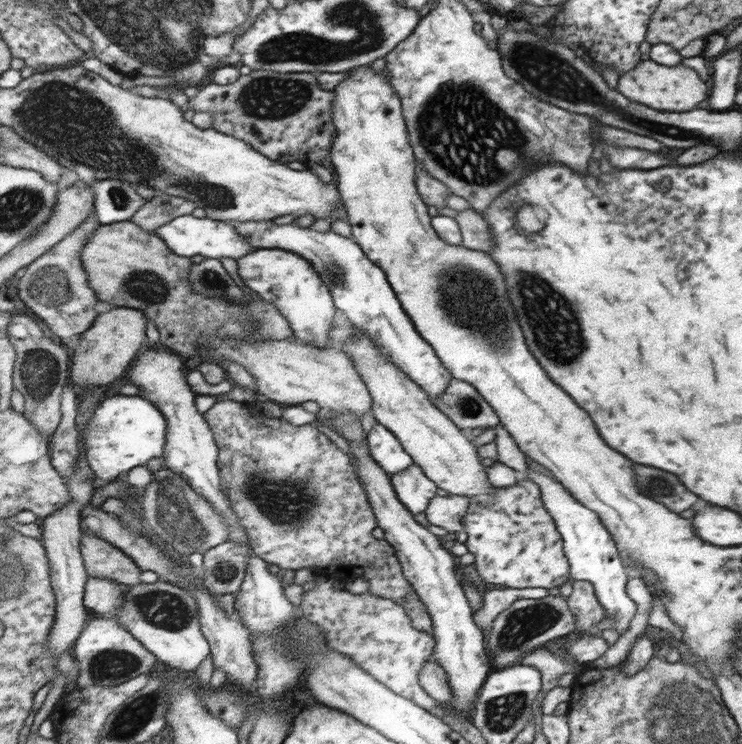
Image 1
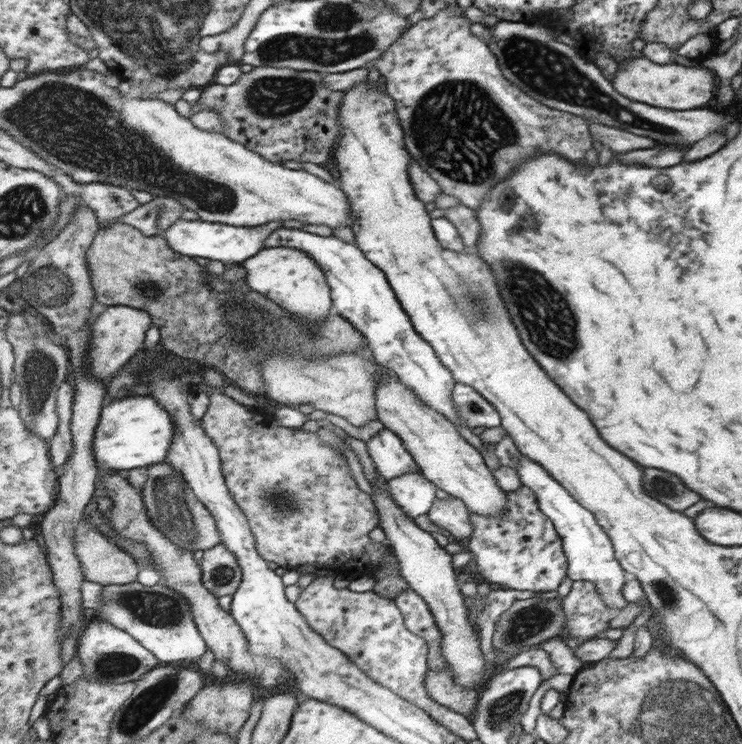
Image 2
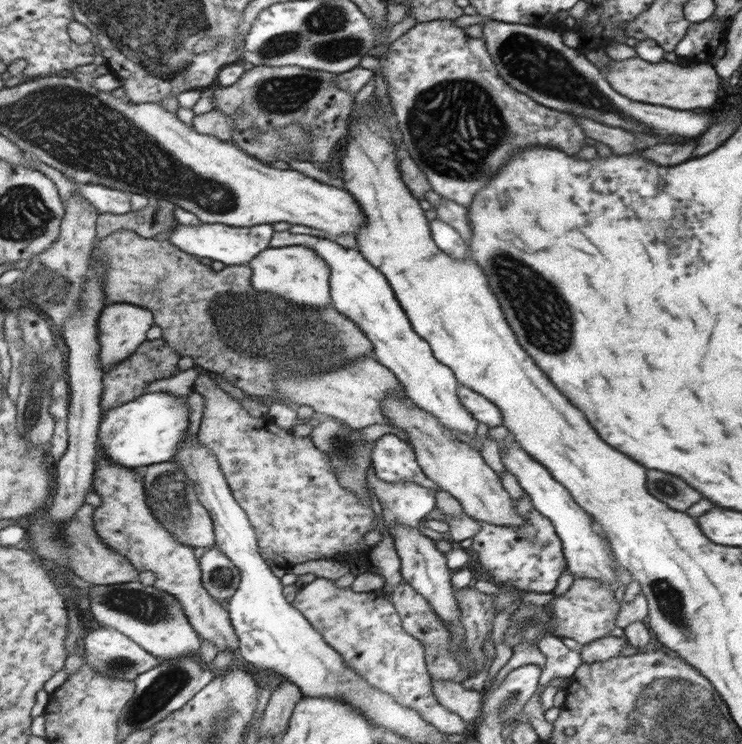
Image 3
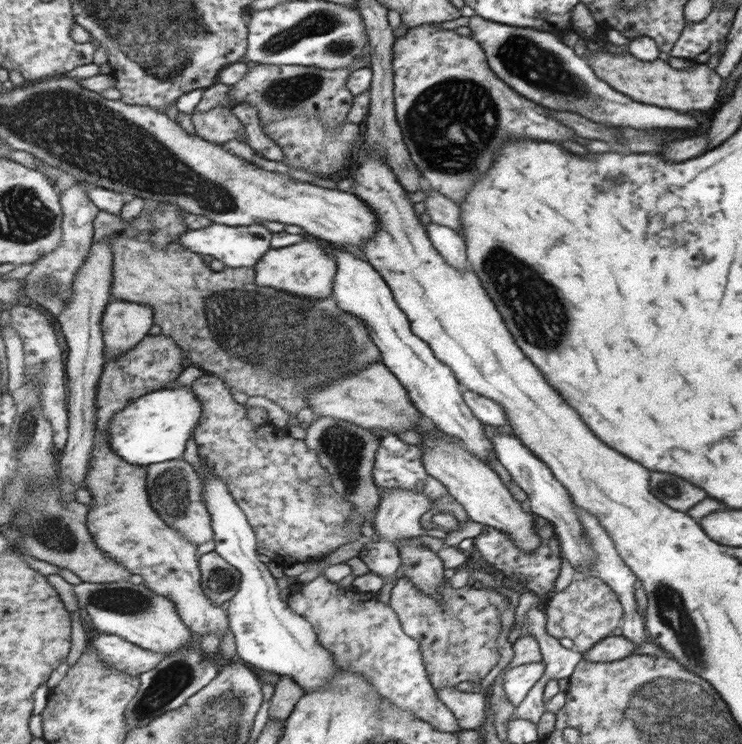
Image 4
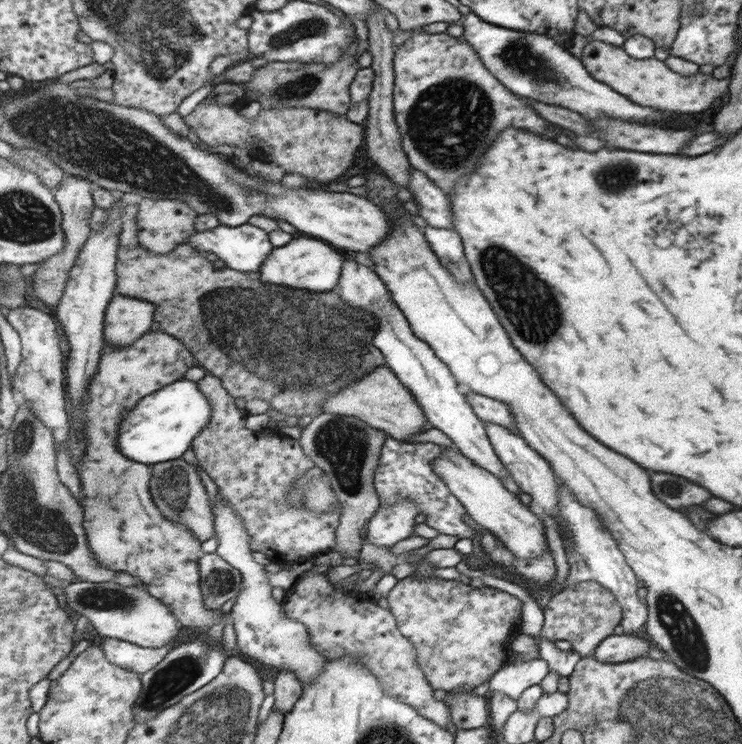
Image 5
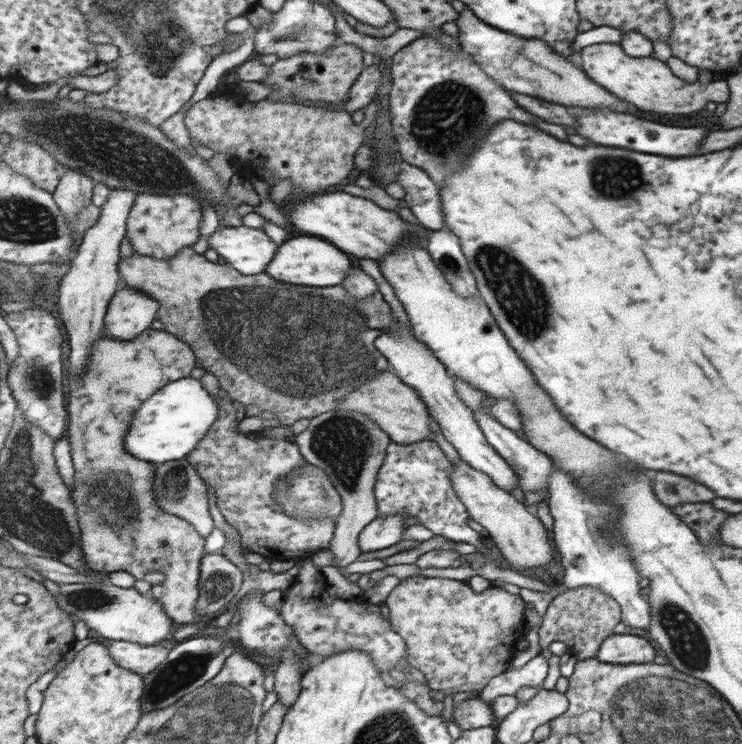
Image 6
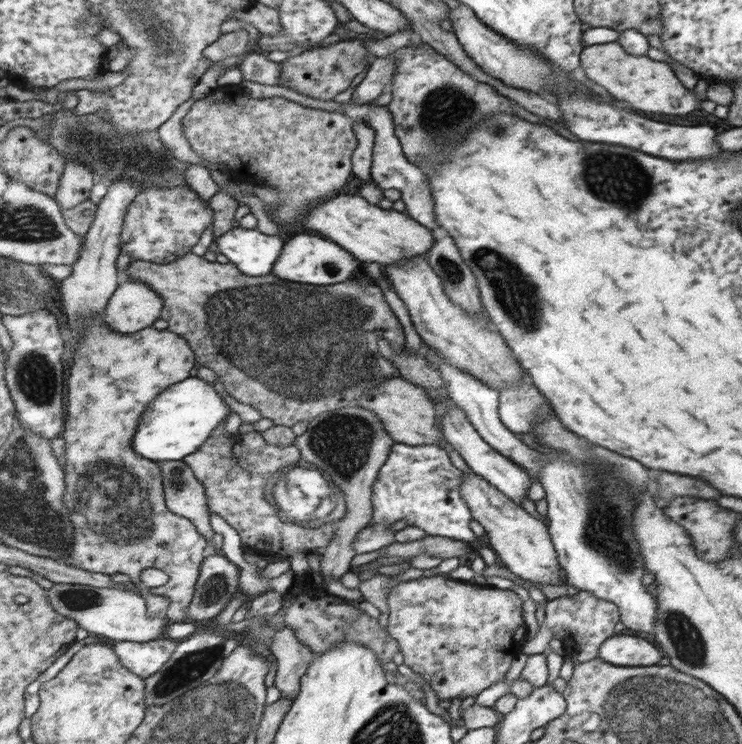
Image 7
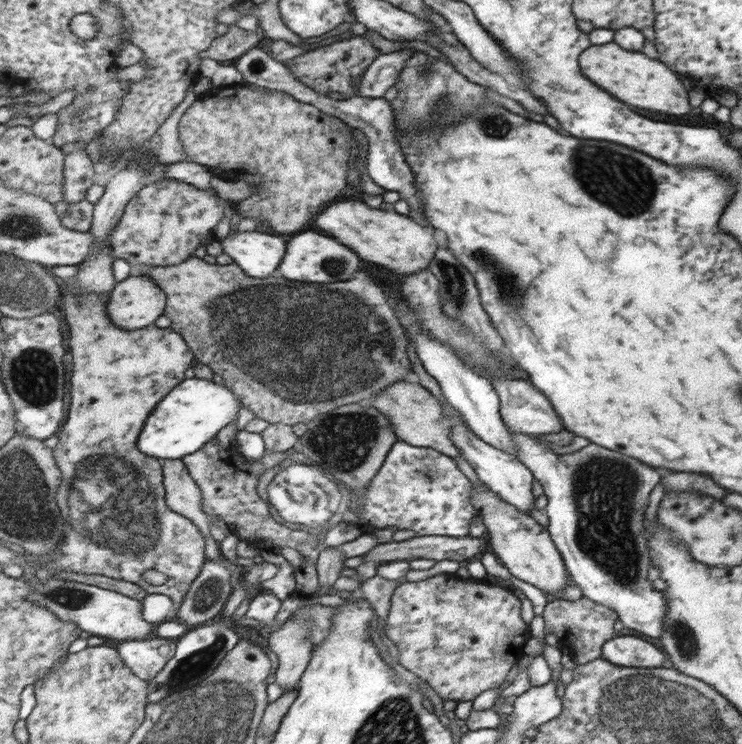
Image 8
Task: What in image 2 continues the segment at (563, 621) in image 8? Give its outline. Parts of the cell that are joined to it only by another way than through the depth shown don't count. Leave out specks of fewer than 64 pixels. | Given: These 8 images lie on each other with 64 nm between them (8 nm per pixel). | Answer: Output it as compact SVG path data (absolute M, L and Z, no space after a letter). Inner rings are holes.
M574 581L568 595L561 597L561 609L565 614L563 636L580 642L603 635L610 620L617 614L589 581Z

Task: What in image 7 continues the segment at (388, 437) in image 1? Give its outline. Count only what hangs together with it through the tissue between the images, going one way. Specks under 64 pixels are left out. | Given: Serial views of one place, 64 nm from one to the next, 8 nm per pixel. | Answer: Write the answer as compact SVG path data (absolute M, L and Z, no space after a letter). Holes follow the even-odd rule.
M395 442L372 486L372 524L388 525L404 520L407 526L418 526L430 536L468 541L477 548L477 537L470 529L474 515L462 500L460 485L462 472L452 466L448 453L436 444L409 446Z

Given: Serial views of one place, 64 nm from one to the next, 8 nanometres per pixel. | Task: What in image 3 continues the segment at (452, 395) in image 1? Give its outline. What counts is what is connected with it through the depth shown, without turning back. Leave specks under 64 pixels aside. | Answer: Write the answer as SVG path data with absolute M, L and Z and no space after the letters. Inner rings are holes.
M464 385L459 387L458 393L460 394L460 400L463 405L478 422L487 424L492 428L504 424L502 411L495 403L484 398L484 395L478 394L475 390Z

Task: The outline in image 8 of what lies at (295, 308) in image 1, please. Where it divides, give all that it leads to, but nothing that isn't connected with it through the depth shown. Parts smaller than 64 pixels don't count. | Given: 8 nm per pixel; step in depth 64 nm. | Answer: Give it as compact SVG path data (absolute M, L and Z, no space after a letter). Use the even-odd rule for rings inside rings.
M302 232L294 236L286 244L286 256L278 266L276 274L284 274L284 278L306 281L307 283L331 283L351 279L360 270L361 258L350 247L344 246L327 234Z

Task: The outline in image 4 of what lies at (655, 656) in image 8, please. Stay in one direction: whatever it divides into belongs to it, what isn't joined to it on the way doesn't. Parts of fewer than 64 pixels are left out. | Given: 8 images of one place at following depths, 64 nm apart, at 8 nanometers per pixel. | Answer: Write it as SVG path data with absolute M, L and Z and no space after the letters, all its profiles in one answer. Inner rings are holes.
M608 635L582 655L584 660L590 662L614 662L615 660L622 660L622 658L634 655L634 650L638 647L639 644L632 642L624 635Z

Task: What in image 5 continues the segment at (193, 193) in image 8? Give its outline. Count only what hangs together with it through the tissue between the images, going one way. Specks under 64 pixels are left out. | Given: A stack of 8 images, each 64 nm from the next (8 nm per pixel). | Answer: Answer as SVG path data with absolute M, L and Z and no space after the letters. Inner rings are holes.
M143 197L140 212L137 216L137 225L140 234L140 245L158 254L168 254L181 245L188 245L190 239L198 232L196 220L200 213L184 199L159 199Z

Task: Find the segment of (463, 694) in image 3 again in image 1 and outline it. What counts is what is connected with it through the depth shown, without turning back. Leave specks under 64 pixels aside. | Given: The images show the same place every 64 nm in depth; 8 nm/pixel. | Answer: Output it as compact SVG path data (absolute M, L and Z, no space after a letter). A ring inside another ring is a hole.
M427 660L419 674L420 686L438 702L443 705L451 704L453 692L450 682L448 682L447 671L438 662Z

